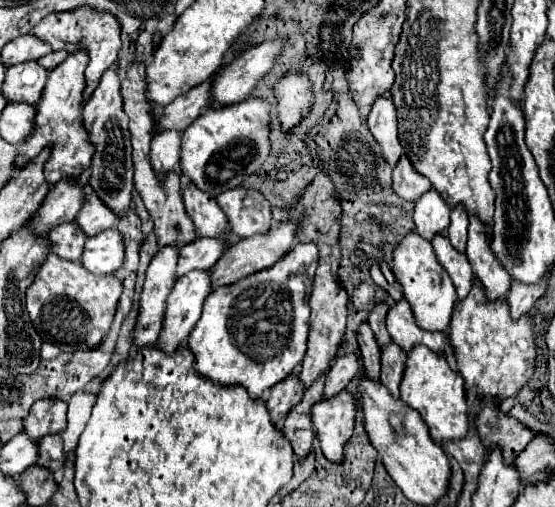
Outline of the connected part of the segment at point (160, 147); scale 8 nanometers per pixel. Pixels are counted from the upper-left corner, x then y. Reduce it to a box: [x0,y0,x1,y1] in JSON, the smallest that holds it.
[150,130,182,176]

